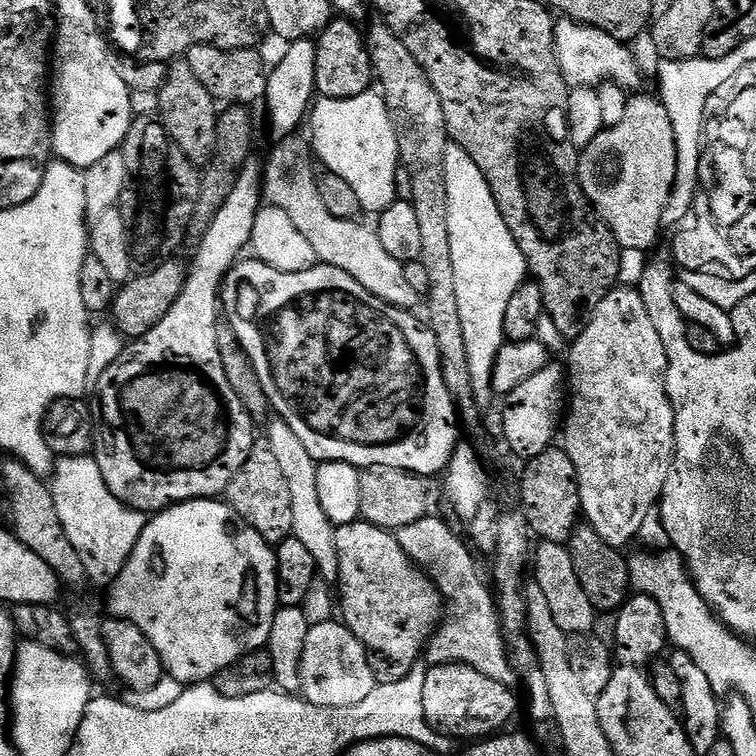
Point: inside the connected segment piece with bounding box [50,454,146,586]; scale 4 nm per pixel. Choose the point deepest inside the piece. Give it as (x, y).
(104, 530)

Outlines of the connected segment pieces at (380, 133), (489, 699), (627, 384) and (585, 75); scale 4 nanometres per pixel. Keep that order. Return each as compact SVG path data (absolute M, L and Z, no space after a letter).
M369 90L345 100L317 99L310 109L310 124L311 120L310 143L315 159L354 190L365 213L380 214L396 199L411 202L410 170L400 166L394 126L379 91Z
M438 664L429 667L426 674L426 686L422 686L422 710L426 714L426 722L430 722L435 732L451 736L457 741L472 742L499 733L511 725L508 723L516 712L516 696L512 691L509 685L494 682L494 678L486 678L486 674L465 664Z
M623 286L613 288L602 298L592 321L577 340L571 341L570 348L572 353L566 359L570 399L562 420L562 447L570 462L574 462L583 519L598 530L610 546L624 550L659 505L666 478L670 478L672 457L676 454L674 410L666 390L666 350L662 338L658 338L658 330L654 330L654 322L650 322L650 310L646 310L640 291Z
M560 18L555 21L552 37L556 47L556 61L569 89L591 88L605 82L611 82L617 88L625 90L643 89L640 87L644 84L644 76L640 73L639 62L628 49L631 47L606 34L606 30L598 30L589 24L579 24L577 20Z

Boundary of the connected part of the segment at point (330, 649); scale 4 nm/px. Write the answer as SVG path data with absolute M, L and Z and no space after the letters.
M335 619L311 625L302 649L300 674L303 699L319 708L354 706L354 702L362 702L377 686L368 651L347 624Z

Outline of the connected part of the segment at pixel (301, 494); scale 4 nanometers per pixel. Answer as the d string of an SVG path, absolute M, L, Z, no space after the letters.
M279 418L269 419L266 424L268 437L266 443L270 450L274 450L274 458L282 469L282 475L286 477L288 489L290 489L290 503L294 513L294 526L292 535L298 538L298 542L306 545L306 550L314 557L319 579L323 583L332 586L338 581L338 546L336 545L336 528L326 518L322 510L322 501L318 499L318 461L302 446L302 441L286 422Z

